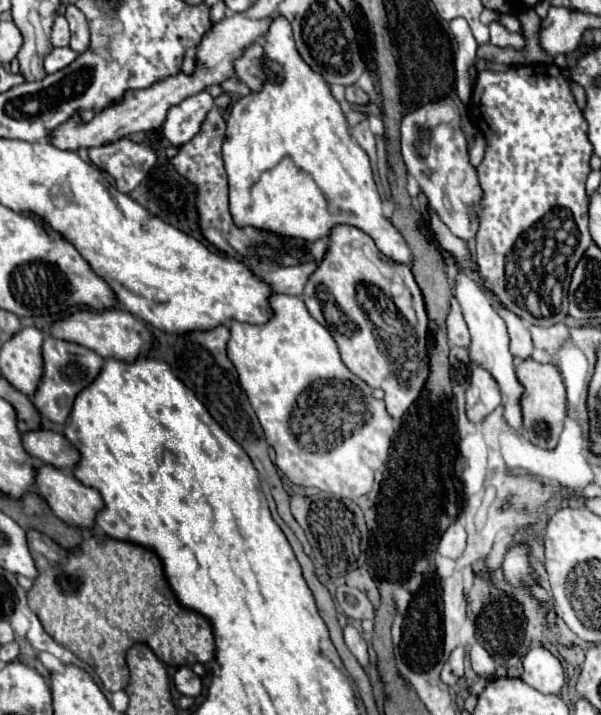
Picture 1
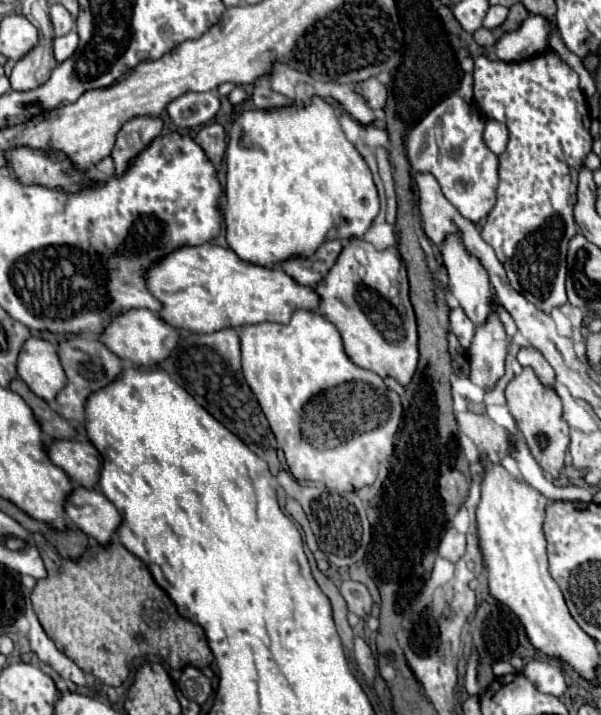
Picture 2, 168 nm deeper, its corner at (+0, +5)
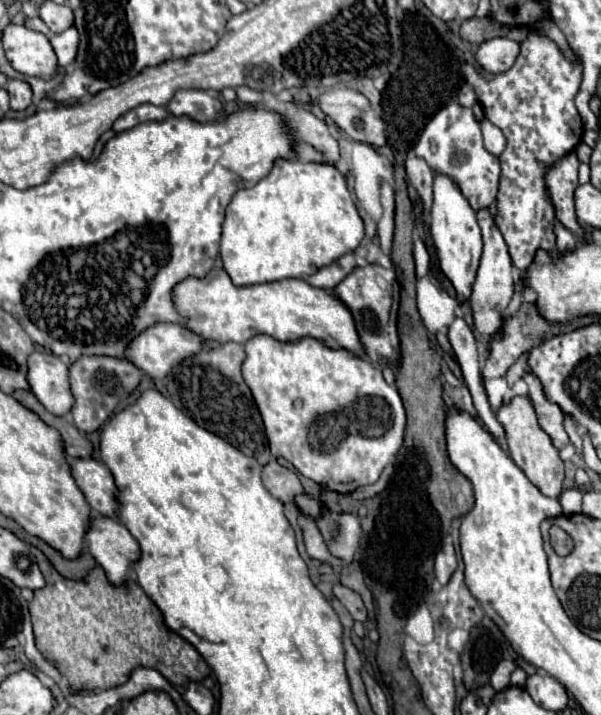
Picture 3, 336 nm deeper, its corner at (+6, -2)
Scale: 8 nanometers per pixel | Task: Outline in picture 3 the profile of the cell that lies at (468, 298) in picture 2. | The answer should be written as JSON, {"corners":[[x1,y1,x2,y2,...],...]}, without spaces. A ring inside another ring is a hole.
{"corners":[[435,172,435,176,433,176,433,206,431,206,429,226,431,226,431,236,435,240,435,246,437,246,441,270,453,282,459,302,465,304,471,294,471,284,475,280,475,272,479,268,481,246,483,246,481,228,477,224,475,210,463,196,459,184,453,178,439,174,439,172]]}

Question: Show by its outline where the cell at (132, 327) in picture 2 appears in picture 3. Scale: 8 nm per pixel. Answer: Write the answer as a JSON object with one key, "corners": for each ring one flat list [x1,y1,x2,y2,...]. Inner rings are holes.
{"corners":[[161,322,161,324,151,326,151,330,145,330,143,334,139,334,139,338,135,338,135,342,131,342,131,346,127,348,125,358,131,360,135,366,139,366,151,378,165,378,187,356,201,352,203,344,205,344,205,340,199,334,191,332,187,326]]}

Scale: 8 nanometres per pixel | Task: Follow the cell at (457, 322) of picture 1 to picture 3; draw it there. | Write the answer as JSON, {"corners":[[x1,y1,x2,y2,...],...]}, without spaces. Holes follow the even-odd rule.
{"corners":[[455,318,455,322,449,328,449,342,453,346,453,352,457,356,457,362,463,370,463,378,467,388,471,390,473,396,473,404,477,408,479,418,483,420,485,428,503,444,503,426,499,426,495,412,491,410,491,406,487,404,483,386,481,386,481,368,479,368,479,346,477,340,471,332,471,328,467,326,467,322,463,318]]}

